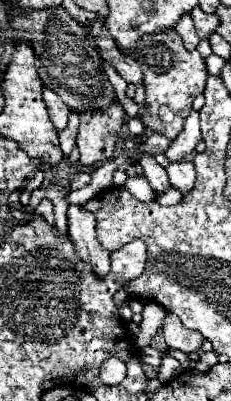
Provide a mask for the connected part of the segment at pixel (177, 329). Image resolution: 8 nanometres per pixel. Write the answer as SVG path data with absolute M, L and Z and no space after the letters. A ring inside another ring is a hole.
M167 313L165 321L163 321L163 327L161 327L161 333L163 333L163 339L165 343L171 347L171 349L179 349L183 353L193 353L193 351L199 351L201 349L201 343L205 341L205 337L201 333L195 333L191 329L187 329L179 317L175 317L173 313Z

